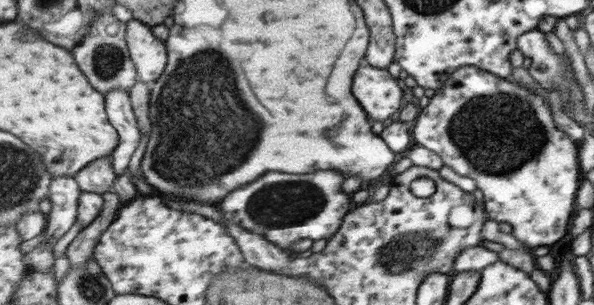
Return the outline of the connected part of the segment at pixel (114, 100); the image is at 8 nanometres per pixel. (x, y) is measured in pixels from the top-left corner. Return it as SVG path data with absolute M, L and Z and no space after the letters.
M110 90L107 98L108 116L111 123L119 130L121 143L113 152L112 166L118 176L126 174L130 168L130 158L138 150L138 142L142 140L142 129L138 125L131 100L130 90Z

